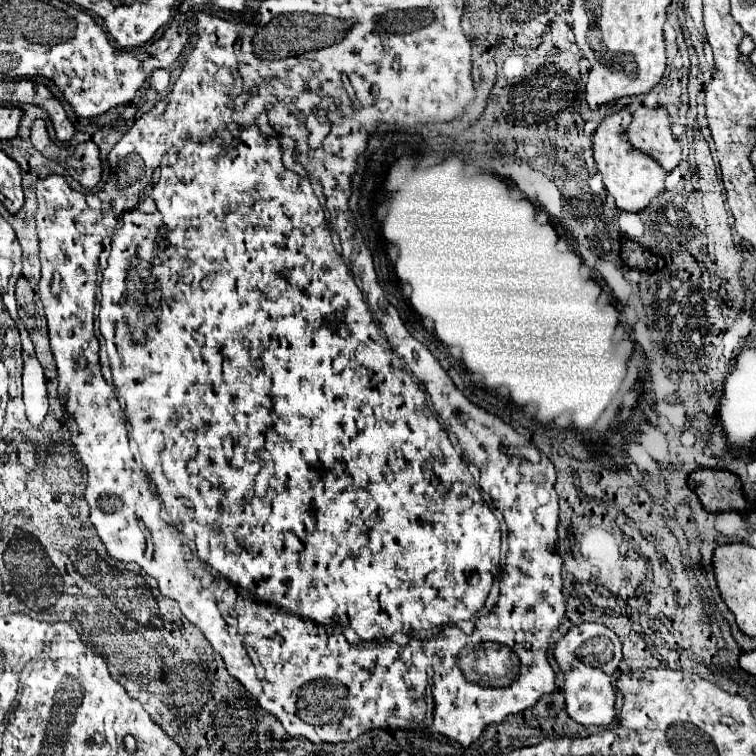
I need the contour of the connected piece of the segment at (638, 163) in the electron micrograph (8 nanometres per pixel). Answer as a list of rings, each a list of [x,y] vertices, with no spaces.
[[[617,111],[613,115],[607,115],[593,135],[593,157],[603,177],[607,193],[615,199],[615,205],[623,211],[635,213],[643,211],[653,197],[663,193],[667,171],[653,157],[647,157],[641,151],[633,149],[627,137],[623,137],[627,131],[627,123],[629,123],[627,111]]]

